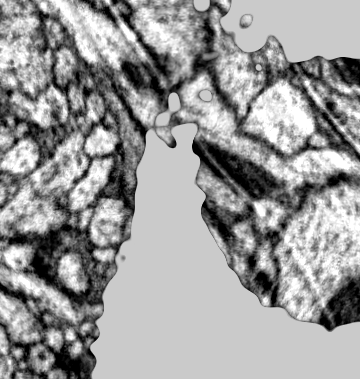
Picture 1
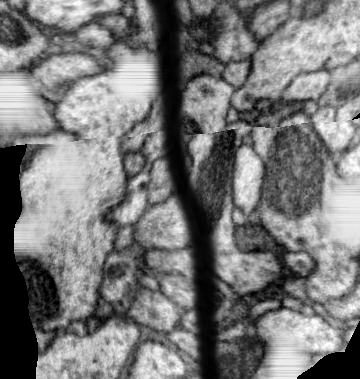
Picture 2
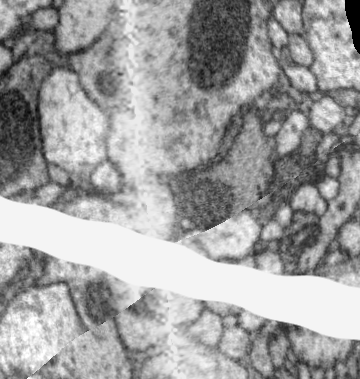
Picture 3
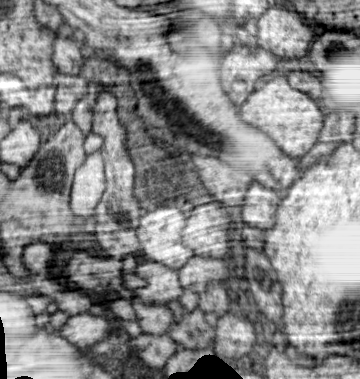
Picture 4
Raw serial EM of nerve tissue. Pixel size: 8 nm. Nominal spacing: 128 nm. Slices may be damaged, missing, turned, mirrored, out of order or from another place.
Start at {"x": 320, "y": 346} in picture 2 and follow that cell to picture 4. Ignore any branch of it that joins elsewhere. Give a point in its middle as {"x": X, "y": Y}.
{"x": 84, "y": 330}

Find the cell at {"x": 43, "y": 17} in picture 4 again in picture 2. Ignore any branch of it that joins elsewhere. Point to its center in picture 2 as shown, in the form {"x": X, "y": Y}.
{"x": 268, "y": 19}

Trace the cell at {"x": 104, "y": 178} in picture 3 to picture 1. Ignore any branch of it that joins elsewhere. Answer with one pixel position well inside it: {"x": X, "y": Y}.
{"x": 267, "y": 214}

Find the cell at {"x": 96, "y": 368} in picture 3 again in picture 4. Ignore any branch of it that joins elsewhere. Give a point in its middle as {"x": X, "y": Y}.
{"x": 335, "y": 291}

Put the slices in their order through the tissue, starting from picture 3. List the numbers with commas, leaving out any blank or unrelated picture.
3, 1, 4, 2

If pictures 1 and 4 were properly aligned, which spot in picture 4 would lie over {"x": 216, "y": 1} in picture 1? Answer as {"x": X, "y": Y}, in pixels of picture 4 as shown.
{"x": 214, "y": 6}

